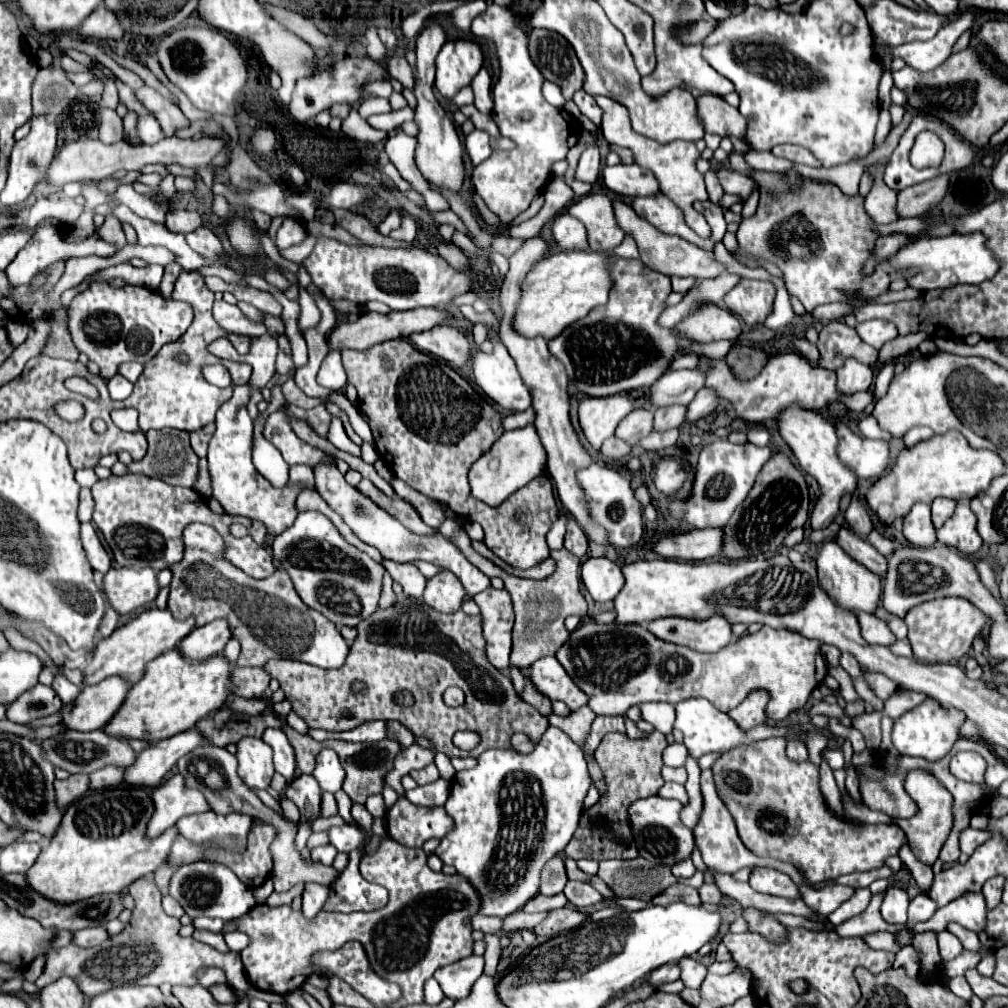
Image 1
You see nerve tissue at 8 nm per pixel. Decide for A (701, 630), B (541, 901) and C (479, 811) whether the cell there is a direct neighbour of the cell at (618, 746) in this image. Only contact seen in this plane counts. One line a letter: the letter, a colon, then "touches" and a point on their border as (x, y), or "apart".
A: apart
B: apart
C: touches (574, 832)

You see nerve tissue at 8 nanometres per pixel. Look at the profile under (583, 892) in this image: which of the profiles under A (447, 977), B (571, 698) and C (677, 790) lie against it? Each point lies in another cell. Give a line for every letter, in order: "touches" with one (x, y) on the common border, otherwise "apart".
A: apart
B: apart
C: apart

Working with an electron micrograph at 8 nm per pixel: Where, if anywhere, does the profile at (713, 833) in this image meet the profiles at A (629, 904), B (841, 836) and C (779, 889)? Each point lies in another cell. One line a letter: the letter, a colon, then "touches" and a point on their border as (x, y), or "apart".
A: apart
B: touches (737, 829)
C: touches (776, 869)

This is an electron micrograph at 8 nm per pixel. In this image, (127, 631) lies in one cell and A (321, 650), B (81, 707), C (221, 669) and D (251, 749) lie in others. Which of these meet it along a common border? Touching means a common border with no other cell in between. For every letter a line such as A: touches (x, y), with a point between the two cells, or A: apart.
A: touches (179, 619)
B: touches (109, 677)
C: touches (149, 663)
D: apart

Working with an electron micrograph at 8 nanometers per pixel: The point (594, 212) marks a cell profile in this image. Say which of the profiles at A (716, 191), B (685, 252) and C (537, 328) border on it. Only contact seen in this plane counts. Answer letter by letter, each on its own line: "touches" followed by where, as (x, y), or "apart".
A: apart
B: touches (616, 219)
C: touches (600, 251)

